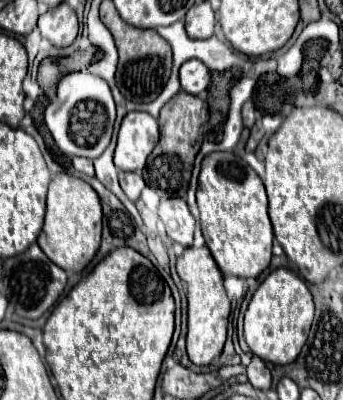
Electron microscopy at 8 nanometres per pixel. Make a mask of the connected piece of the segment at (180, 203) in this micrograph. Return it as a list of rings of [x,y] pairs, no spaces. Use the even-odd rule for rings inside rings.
[[[167,199],[159,205],[159,217],[167,227],[167,235],[181,243],[183,247],[189,247],[193,243],[193,231],[195,231],[195,219],[189,213],[189,207],[183,199]]]

